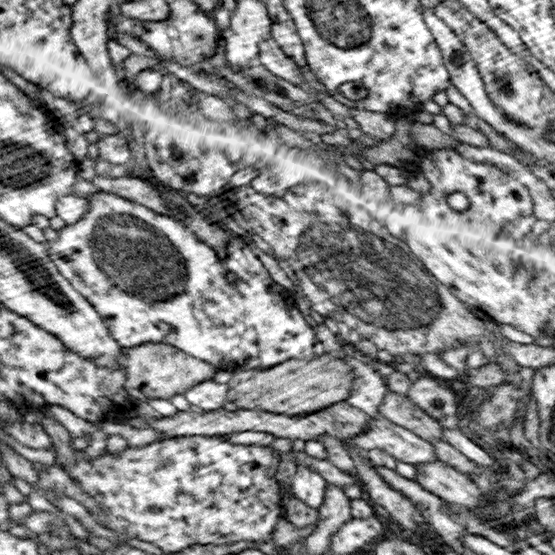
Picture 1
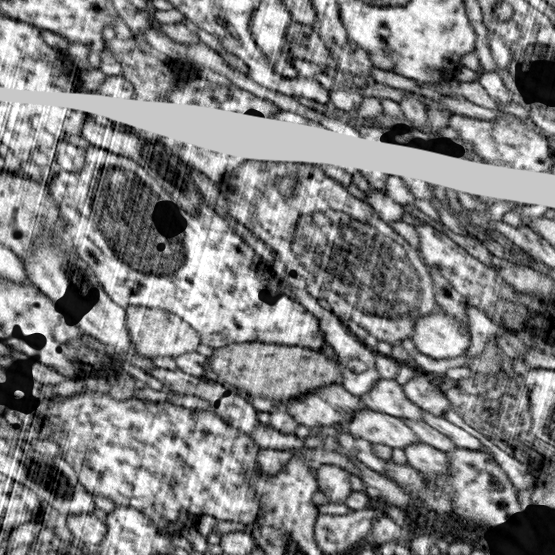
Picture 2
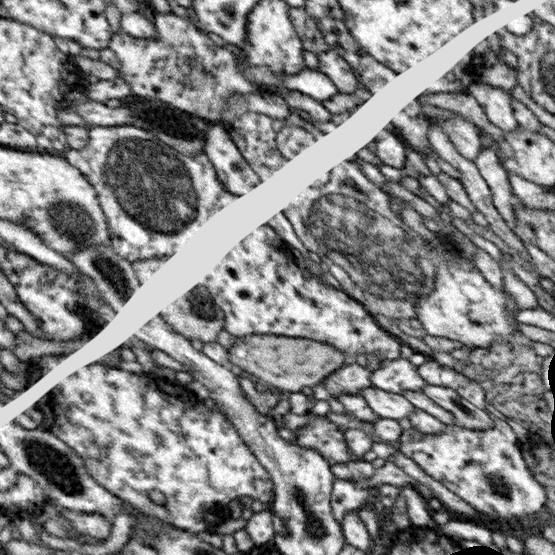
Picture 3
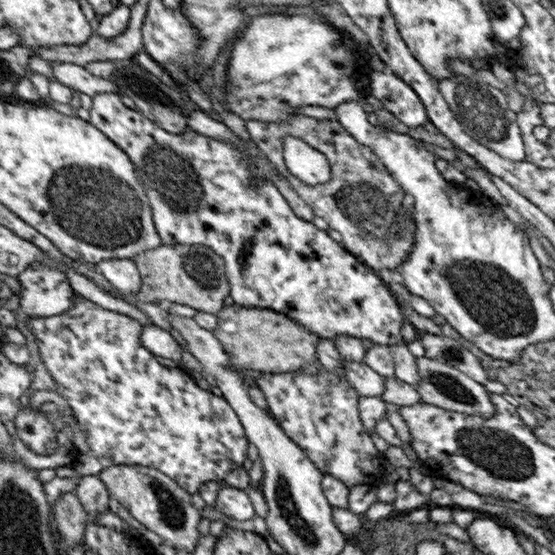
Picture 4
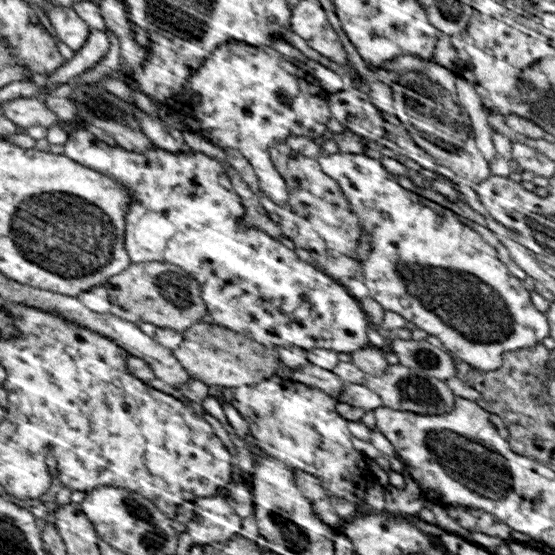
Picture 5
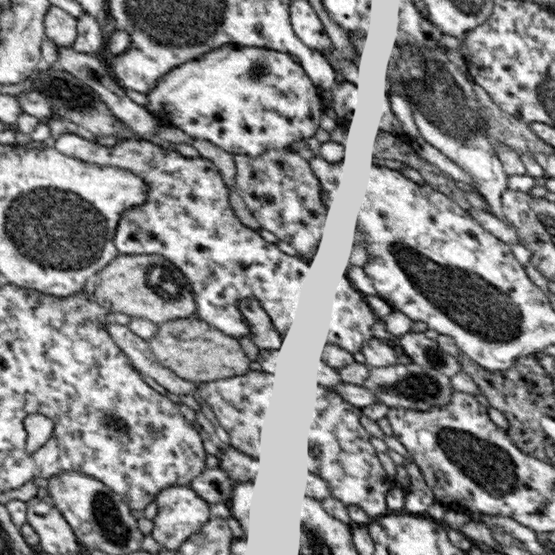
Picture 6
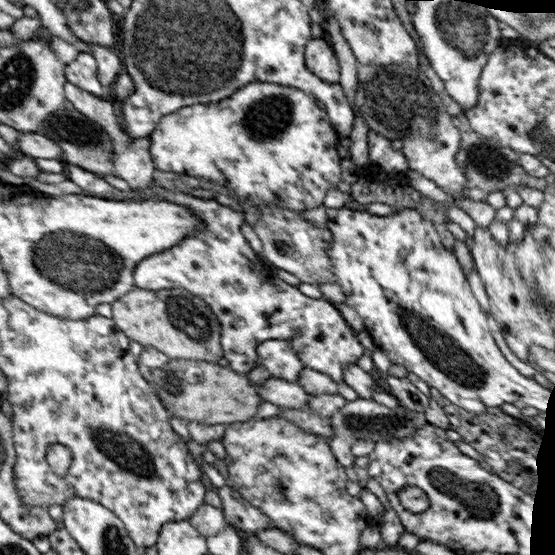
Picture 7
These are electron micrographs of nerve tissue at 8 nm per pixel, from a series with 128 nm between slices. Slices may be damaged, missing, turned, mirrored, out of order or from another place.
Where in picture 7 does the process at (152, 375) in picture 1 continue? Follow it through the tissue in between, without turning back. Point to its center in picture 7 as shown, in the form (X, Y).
(177, 323)

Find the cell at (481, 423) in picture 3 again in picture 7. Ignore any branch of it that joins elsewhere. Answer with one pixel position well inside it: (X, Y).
(366, 419)

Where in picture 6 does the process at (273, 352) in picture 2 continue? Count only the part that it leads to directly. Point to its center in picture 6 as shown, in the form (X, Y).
(196, 353)

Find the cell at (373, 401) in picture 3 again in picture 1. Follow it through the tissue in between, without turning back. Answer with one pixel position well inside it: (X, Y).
(409, 448)

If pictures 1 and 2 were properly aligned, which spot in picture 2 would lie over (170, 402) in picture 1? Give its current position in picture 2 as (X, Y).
(160, 367)

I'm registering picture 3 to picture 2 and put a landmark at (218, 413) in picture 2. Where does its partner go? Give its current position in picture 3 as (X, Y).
(247, 403)

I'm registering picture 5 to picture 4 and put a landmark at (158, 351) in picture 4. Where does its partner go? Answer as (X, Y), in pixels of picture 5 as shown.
(132, 374)

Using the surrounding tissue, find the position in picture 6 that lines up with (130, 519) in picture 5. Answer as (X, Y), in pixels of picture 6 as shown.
(105, 514)

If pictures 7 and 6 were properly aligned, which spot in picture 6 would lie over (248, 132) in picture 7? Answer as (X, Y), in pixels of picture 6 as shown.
(236, 89)

